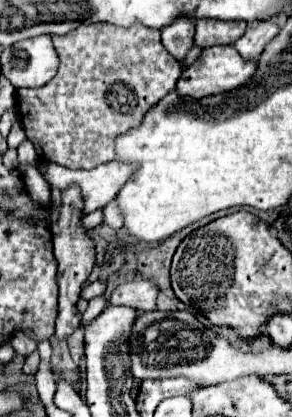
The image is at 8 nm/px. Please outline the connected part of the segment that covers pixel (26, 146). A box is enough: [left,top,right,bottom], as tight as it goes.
[18,140,38,164]

